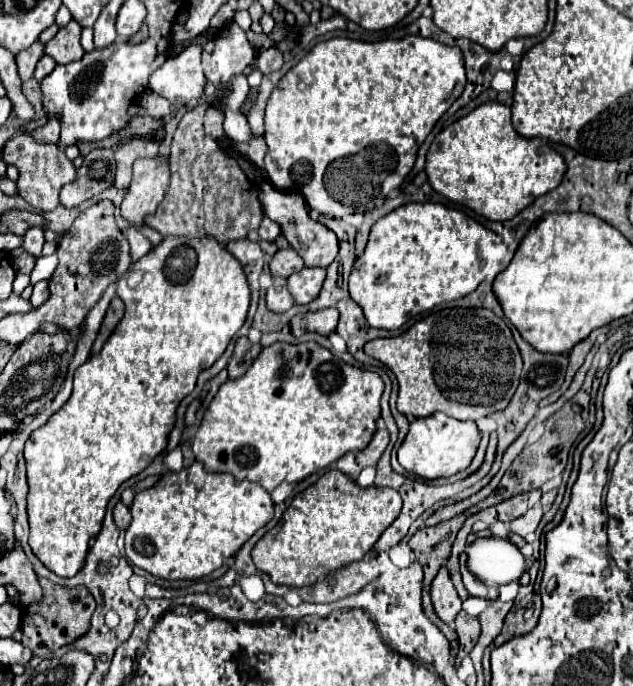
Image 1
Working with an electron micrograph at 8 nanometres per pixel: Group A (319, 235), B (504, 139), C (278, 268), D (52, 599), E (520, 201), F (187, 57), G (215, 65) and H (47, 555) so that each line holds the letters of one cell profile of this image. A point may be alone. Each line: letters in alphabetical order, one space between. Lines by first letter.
A
B E
C
D
F
G
H

